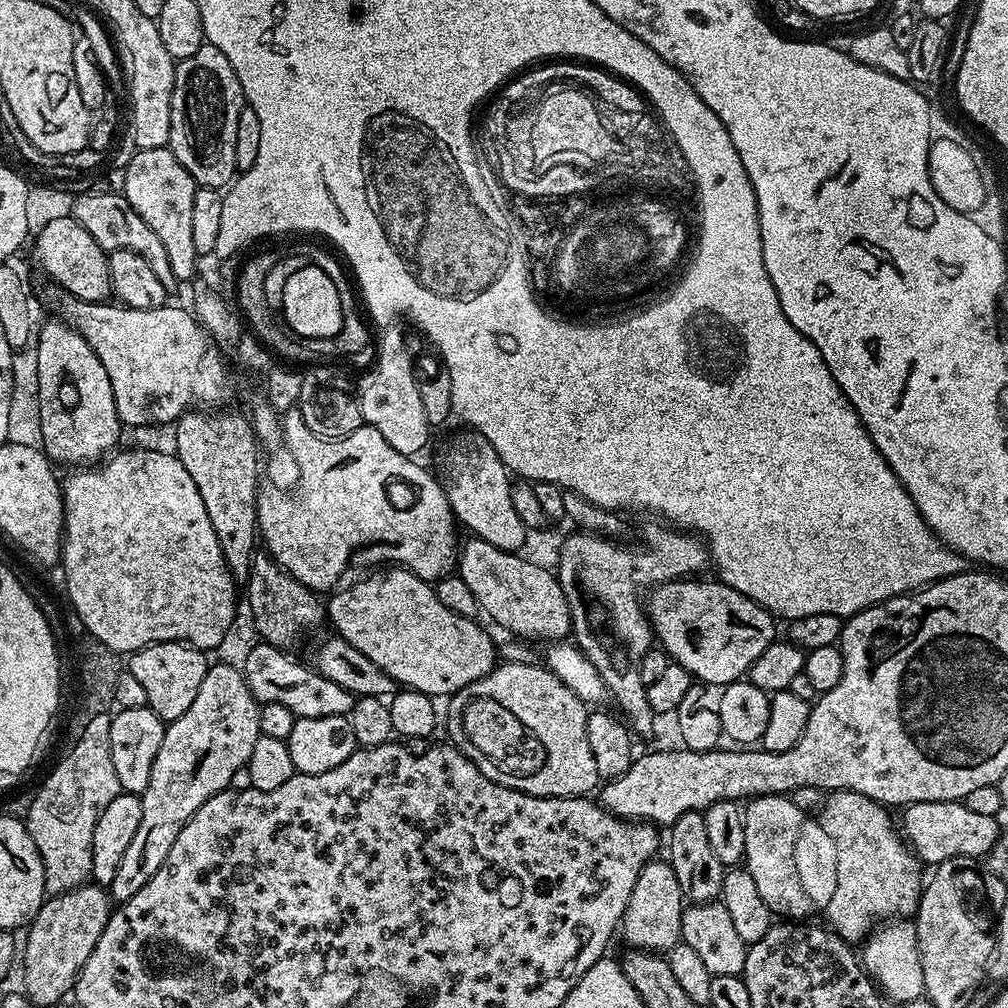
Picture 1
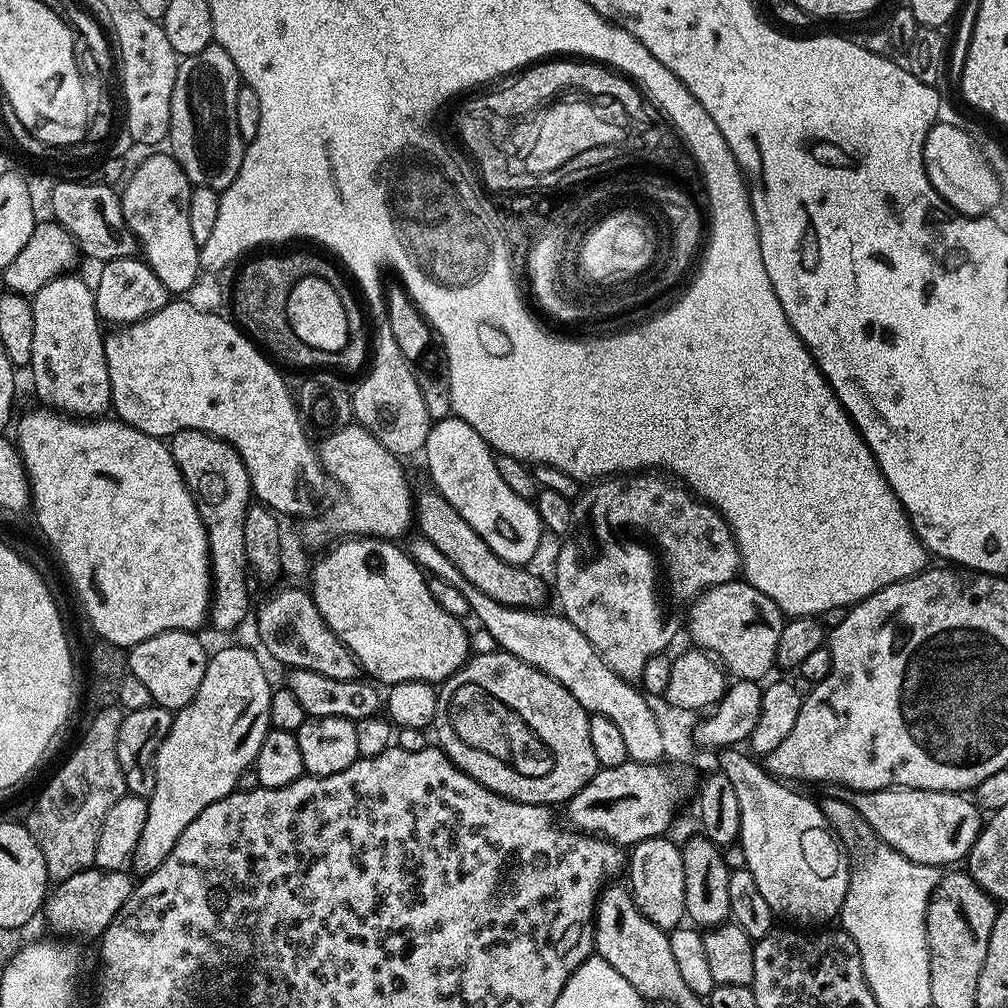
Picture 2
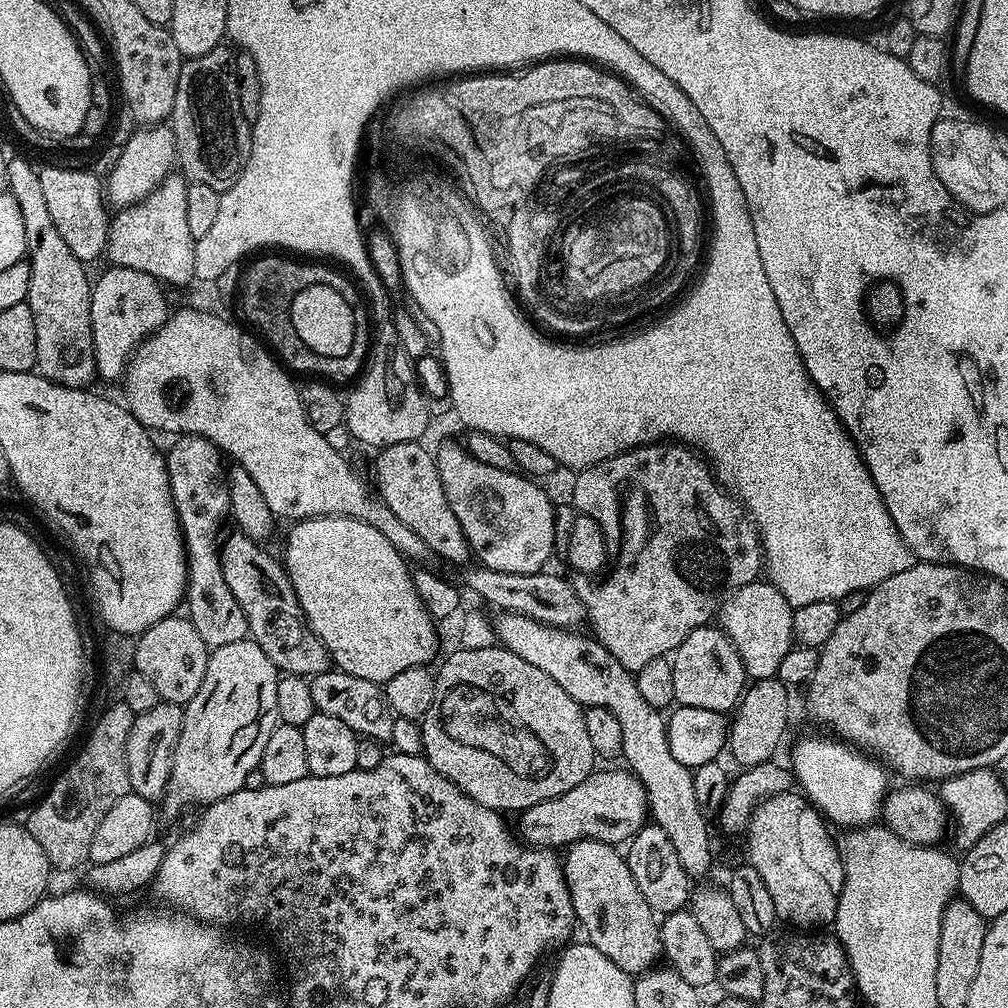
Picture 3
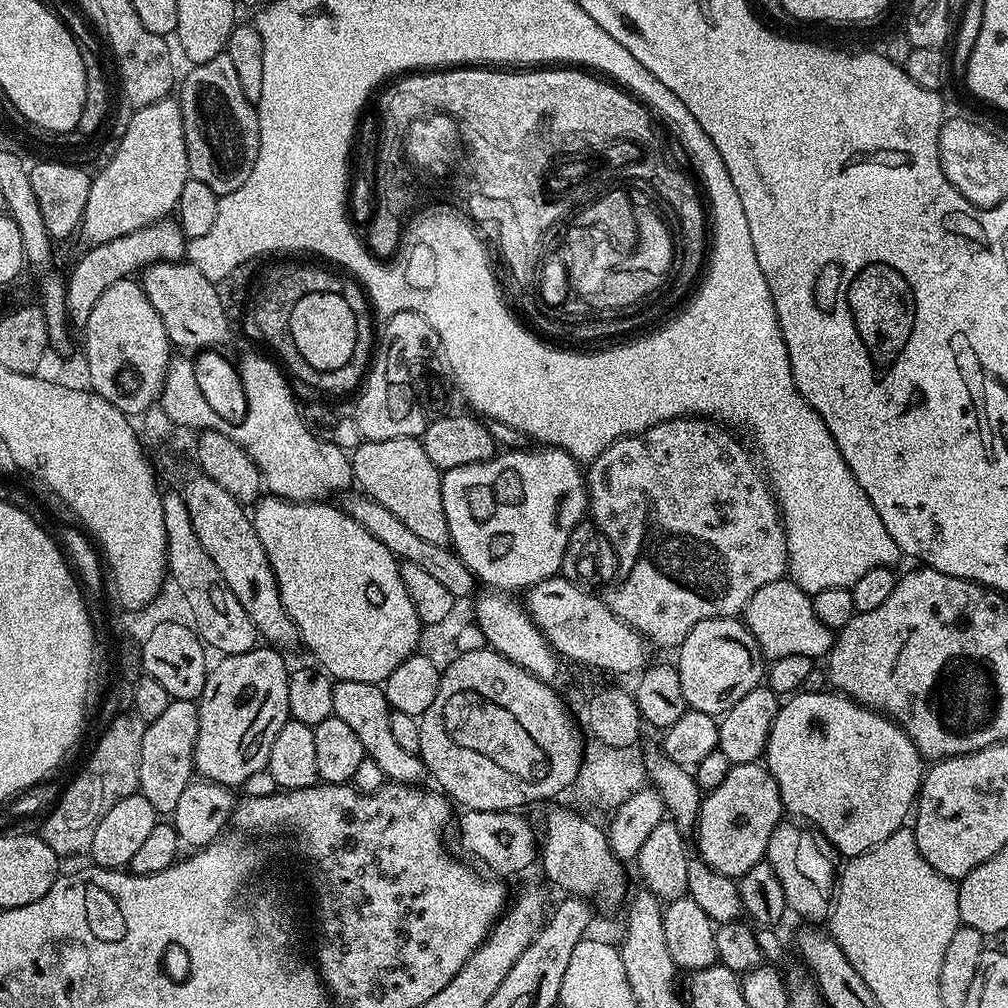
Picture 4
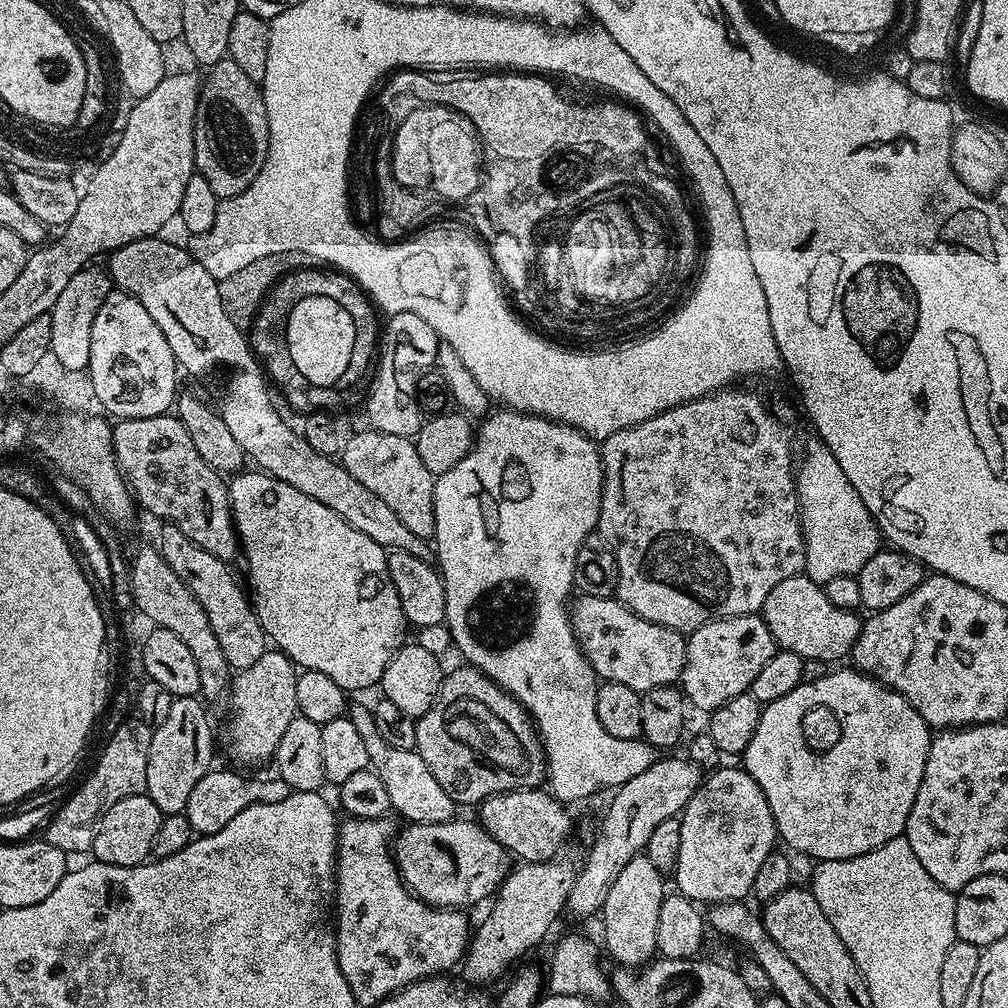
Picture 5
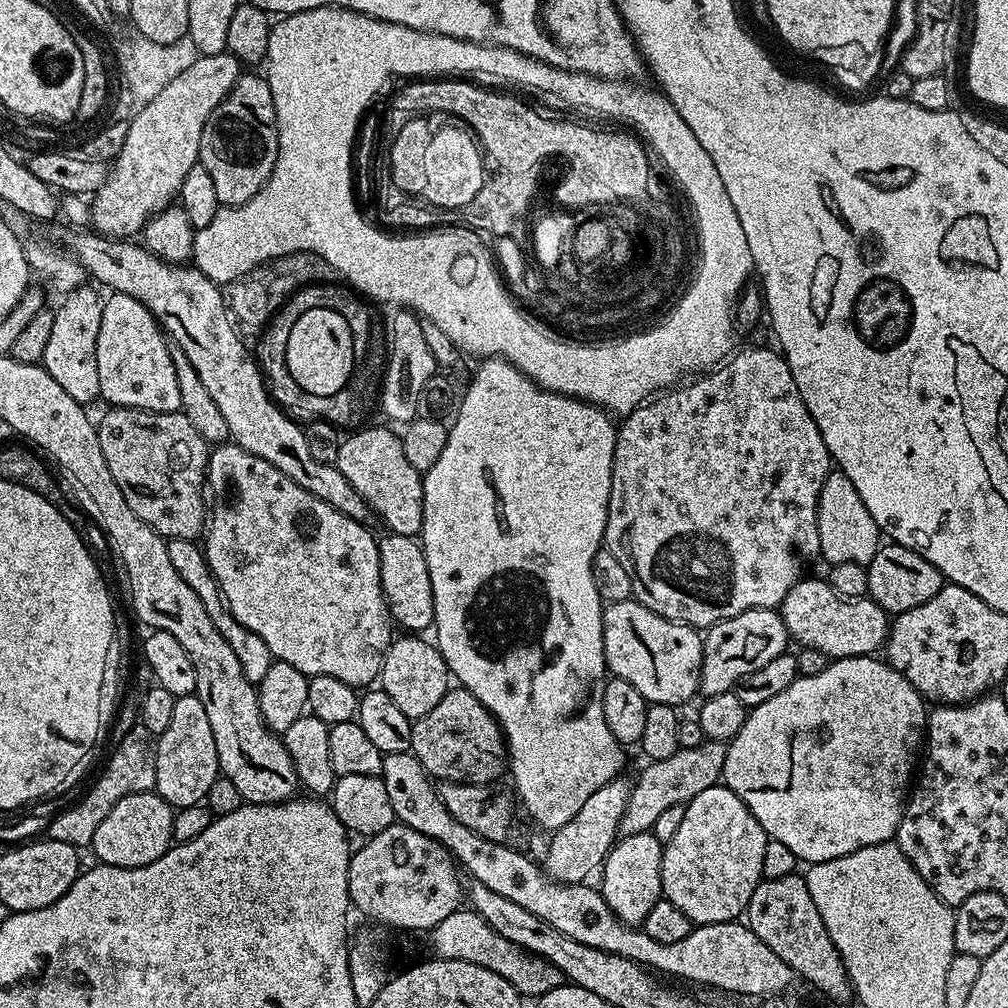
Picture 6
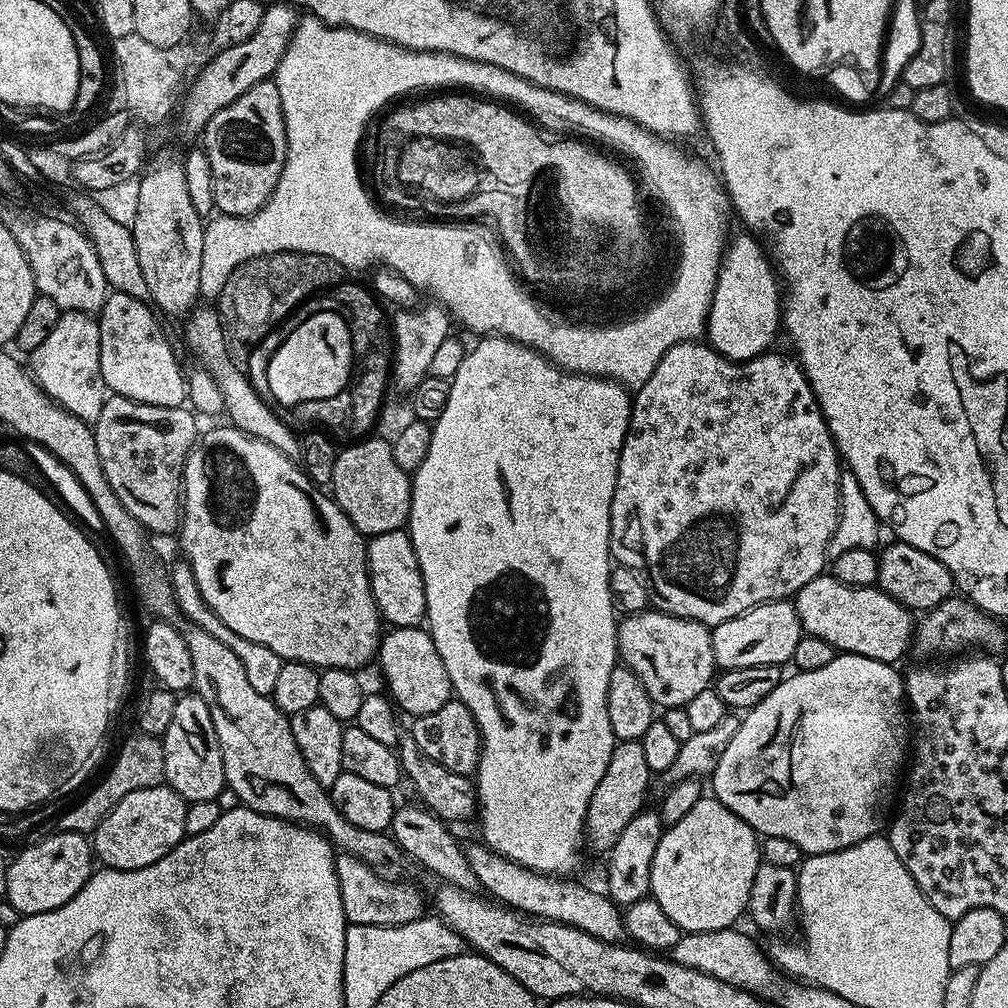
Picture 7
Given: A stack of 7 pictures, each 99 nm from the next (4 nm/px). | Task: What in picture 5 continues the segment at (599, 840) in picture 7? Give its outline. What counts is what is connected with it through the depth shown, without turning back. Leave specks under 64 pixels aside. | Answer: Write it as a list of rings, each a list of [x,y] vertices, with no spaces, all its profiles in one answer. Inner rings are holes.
[[[528,862],[505,875],[499,889],[500,905],[492,912],[492,917],[481,926],[468,948],[466,974],[476,980],[492,980],[498,977],[507,964],[522,957],[546,934],[555,922],[552,908],[565,903],[575,884],[578,872],[568,864],[557,862]]]

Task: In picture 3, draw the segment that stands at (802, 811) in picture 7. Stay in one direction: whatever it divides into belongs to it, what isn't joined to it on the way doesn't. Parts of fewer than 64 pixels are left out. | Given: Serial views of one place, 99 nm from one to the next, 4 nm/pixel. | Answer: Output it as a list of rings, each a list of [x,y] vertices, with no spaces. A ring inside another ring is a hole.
[[[827,735],[824,736],[806,736],[800,739],[792,754],[792,764],[794,766],[794,770],[792,769],[795,781],[796,778],[799,782],[798,785],[803,792],[803,795],[813,804],[815,805],[816,809],[825,819],[828,819],[833,825],[840,824],[842,826],[846,826],[845,828],[857,828],[857,827],[865,827],[871,825],[881,813],[881,808],[884,803],[884,798],[888,793],[888,789],[890,784],[888,784],[888,780],[886,778],[886,774],[888,774],[887,769],[883,766],[881,761],[878,761],[875,757],[860,751],[859,749],[853,748],[847,741],[842,741],[838,738],[833,738]]]

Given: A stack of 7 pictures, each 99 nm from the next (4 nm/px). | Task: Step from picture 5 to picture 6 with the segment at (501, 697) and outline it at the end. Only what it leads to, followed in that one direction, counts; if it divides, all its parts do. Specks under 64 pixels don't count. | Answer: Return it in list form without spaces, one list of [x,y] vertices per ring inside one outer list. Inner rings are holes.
[[[453,687],[422,718],[412,725],[412,755],[422,762],[429,776],[440,782],[450,784],[487,784],[491,785],[506,772],[506,750],[488,746],[496,738],[506,738],[500,730],[500,723],[466,689]],[[464,708],[466,714],[464,714]],[[462,714],[462,716],[460,716]]]

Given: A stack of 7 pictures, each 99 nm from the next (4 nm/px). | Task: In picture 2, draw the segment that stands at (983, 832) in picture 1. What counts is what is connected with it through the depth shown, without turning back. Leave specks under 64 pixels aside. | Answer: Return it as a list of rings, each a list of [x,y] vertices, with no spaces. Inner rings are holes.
[[[883,788],[880,791],[847,791],[843,795],[846,801],[864,821],[875,830],[876,836],[886,842],[892,849],[898,850],[912,862],[919,865],[936,867],[956,866],[967,857],[968,851],[974,846],[982,827],[981,809],[967,795],[959,792],[942,792],[934,790],[918,790],[917,788]]]

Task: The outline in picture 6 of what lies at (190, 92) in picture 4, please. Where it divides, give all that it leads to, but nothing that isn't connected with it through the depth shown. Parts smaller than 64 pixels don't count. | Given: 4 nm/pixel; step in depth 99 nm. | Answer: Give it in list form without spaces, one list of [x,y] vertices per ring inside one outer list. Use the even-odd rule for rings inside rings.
[[[241,74],[236,85],[226,94],[226,98],[210,114],[206,126],[202,130],[200,143],[200,159],[198,163],[206,166],[210,178],[214,178],[214,190],[218,193],[218,202],[222,206],[244,204],[260,187],[268,181],[274,170],[274,162],[278,158],[278,126],[274,114],[274,94],[270,94],[270,86],[263,75],[248,76]]]

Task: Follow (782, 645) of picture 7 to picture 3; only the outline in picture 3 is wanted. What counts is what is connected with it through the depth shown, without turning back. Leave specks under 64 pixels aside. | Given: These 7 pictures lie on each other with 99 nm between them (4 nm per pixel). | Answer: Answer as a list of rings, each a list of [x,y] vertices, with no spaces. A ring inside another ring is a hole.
[[[716,626],[694,628],[671,657],[674,670],[675,703],[686,708],[701,708],[731,713],[746,691],[744,663],[732,641]]]

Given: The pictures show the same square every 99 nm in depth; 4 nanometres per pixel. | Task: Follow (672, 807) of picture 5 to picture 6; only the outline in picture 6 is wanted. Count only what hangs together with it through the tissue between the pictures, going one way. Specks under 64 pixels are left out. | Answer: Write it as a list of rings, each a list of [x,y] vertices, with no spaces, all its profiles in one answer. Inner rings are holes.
[[[705,740],[702,746],[679,748],[670,758],[662,758],[645,763],[640,777],[635,777],[630,802],[626,802],[626,814],[620,823],[620,831],[625,836],[635,832],[647,832],[658,822],[658,817],[670,806],[687,804],[702,790],[721,783],[726,766],[728,744],[723,740]]]

